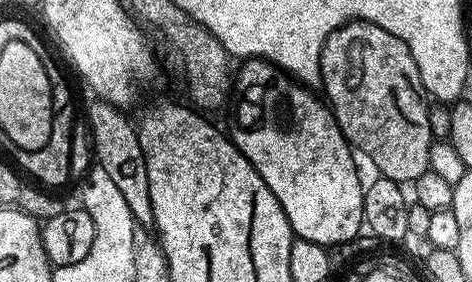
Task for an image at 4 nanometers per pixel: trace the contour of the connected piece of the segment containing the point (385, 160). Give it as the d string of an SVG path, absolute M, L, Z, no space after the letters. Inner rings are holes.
M350 21L338 27L324 40L320 56L320 85L342 135L353 150L360 152L361 149L372 160L379 176L401 183L415 183L428 170L434 142L428 118L430 105L422 92L414 55L410 55L410 47L406 47L402 39L369 21Z

